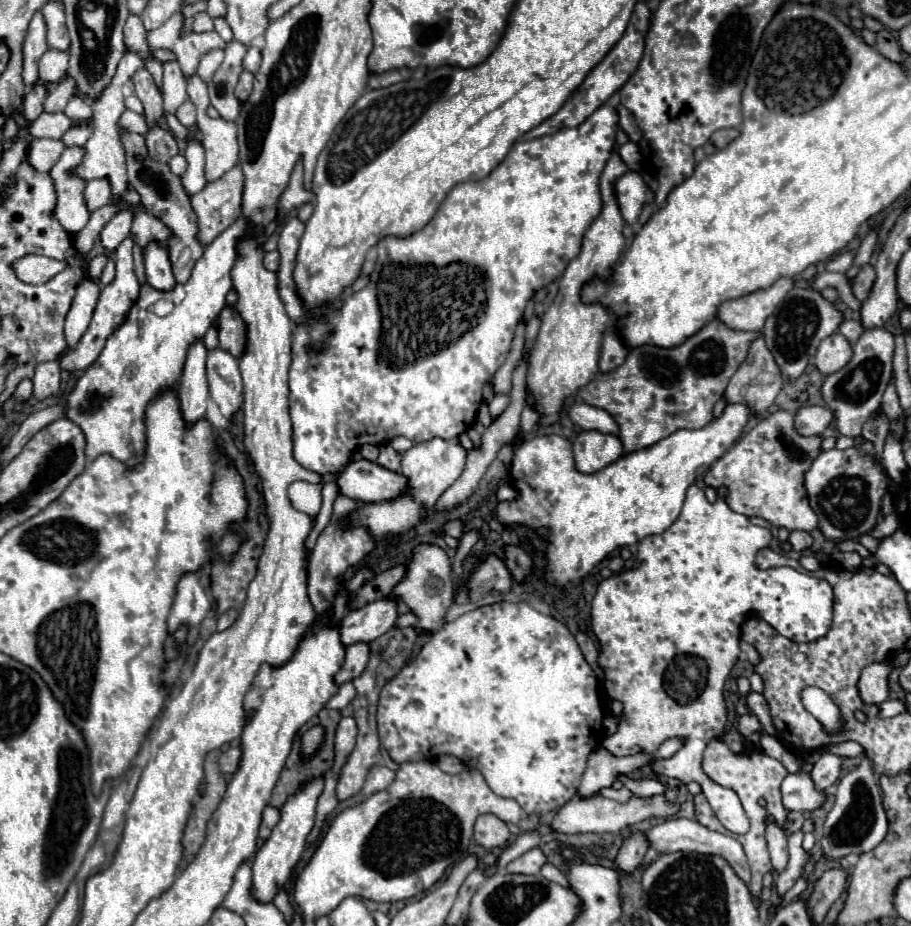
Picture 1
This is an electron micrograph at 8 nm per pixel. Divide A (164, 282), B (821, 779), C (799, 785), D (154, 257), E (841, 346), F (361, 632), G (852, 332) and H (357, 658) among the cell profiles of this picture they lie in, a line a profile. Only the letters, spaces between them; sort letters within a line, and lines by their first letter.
A D
B
C
E
F
G
H

